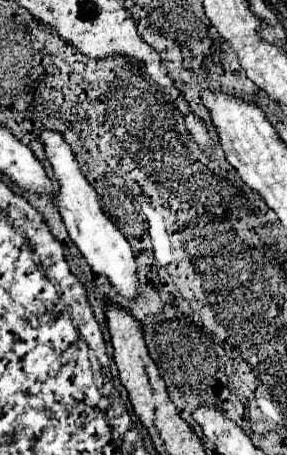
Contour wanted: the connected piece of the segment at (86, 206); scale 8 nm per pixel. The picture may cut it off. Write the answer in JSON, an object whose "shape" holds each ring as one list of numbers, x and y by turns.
{"shape":[[42,131,38,137,44,143,46,155,48,155,48,159,54,167,54,175,58,179,58,191,54,195,54,203,64,219,70,239,74,241,74,245,78,247,82,257,88,261,88,265,94,269,94,273,104,275,120,297,136,299,140,279,138,279,138,269,136,269,136,257,132,253,130,243,114,227,114,223,102,213,100,203,96,199,96,191,90,187,86,177,80,173,78,161,74,159,74,153,70,151,70,147,62,139,62,135,56,131]]}

